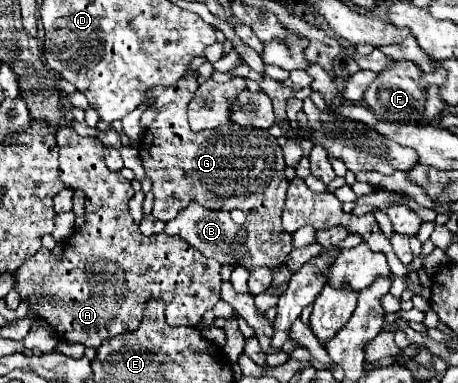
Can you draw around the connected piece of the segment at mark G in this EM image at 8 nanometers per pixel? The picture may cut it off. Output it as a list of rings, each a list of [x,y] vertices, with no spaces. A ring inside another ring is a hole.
[[[191,69],[171,87],[155,87],[145,95],[145,101],[153,99],[149,109],[155,111],[155,121],[139,141],[139,157],[153,183],[155,199],[151,215],[167,223],[189,203],[199,203],[215,211],[241,209],[247,217],[243,223],[243,249],[249,263],[241,261],[239,267],[247,271],[275,267],[283,263],[293,249],[293,235],[281,227],[281,211],[289,187],[283,149],[269,131],[239,127],[237,123],[193,133],[187,123],[187,105],[198,87],[197,73]]]

